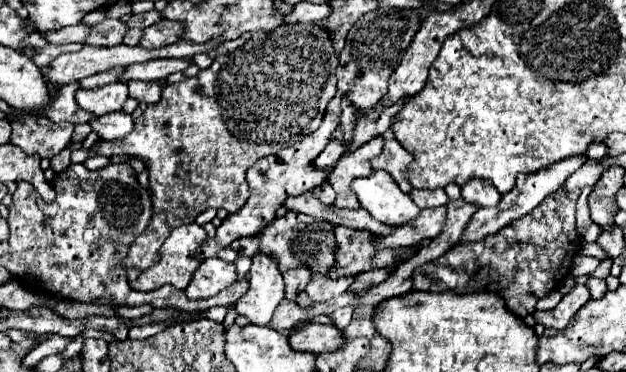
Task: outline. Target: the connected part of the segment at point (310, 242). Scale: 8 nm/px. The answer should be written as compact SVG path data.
M286 212L280 218L274 218L262 234L256 234L254 238L238 238L232 242L232 248L240 256L254 256L258 252L264 252L268 256L274 256L278 260L280 270L290 270L290 268L308 268L314 274L324 274L328 276L334 260L336 260L336 238L334 238L334 226L326 224L326 232L312 232L306 228L306 218L296 212Z

